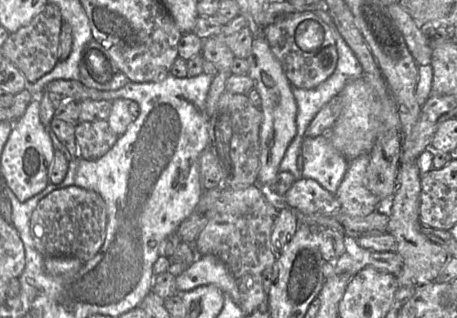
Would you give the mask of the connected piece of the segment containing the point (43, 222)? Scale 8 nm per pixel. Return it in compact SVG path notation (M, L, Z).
M73 185L56 189L38 202L30 219L30 232L35 248L45 258L74 257L85 263L102 247L107 221L103 198L95 191Z

